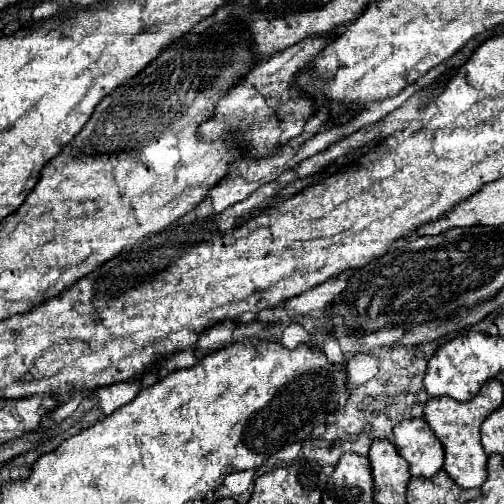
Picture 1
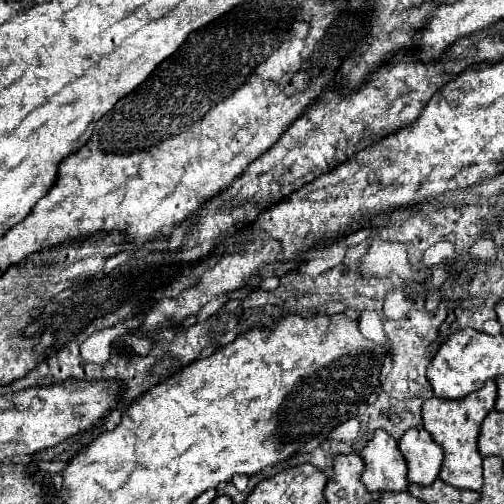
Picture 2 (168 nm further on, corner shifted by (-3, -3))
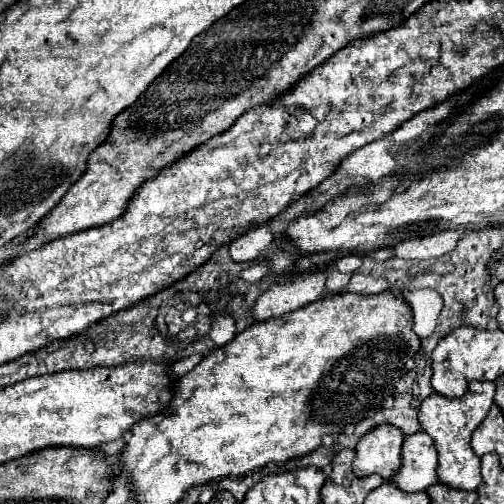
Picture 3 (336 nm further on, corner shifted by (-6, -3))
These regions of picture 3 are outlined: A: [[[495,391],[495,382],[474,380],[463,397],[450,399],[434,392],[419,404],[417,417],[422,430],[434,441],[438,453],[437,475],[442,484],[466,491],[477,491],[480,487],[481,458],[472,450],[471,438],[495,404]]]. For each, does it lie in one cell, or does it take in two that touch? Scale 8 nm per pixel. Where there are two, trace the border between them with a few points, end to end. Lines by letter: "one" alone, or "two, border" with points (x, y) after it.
A: one

